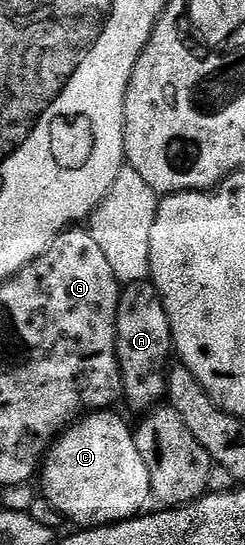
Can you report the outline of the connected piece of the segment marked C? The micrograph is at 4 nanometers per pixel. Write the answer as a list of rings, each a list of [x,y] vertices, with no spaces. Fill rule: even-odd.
[[[96,411],[88,413],[82,419],[76,421],[74,425],[64,429],[55,444],[47,450],[47,456],[41,466],[41,478],[42,477],[42,496],[47,497],[49,503],[53,503],[53,507],[57,507],[57,511],[61,511],[64,518],[66,518],[70,524],[72,521],[75,527],[98,527],[100,525],[116,525],[119,521],[129,521],[133,517],[140,516],[140,514],[148,508],[148,506],[146,507],[147,500],[150,502],[153,497],[149,470],[145,467],[145,459],[141,459],[141,451],[137,451],[137,443],[135,442],[132,426],[130,424],[127,426],[126,423],[115,414],[115,411]]]

